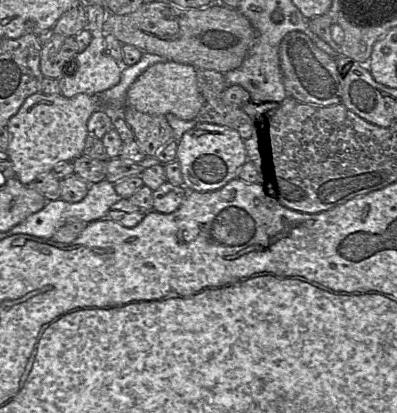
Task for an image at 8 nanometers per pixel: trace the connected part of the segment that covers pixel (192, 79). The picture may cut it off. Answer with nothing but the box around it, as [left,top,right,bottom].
[126,61,204,120]

